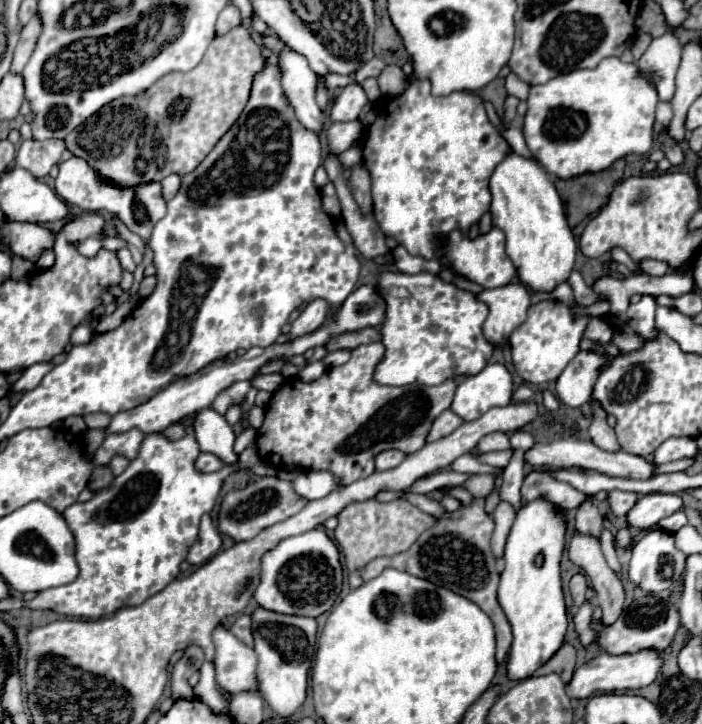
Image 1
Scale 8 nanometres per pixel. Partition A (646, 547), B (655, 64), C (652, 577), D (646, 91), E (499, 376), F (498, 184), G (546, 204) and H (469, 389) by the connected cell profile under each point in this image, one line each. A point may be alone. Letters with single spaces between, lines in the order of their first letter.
A C
B
D
E H
F G

